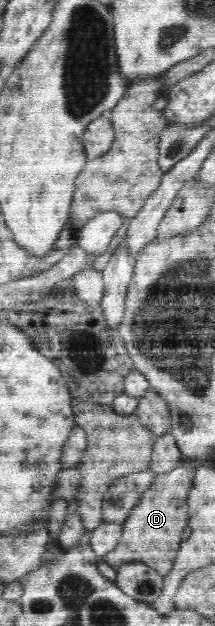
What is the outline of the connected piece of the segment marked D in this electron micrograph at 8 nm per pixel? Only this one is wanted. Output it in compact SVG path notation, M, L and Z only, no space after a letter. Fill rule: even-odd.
M191 454L183 456L173 470L156 475L153 485L143 492L138 505L134 506L122 524L122 535L117 546L101 556L101 564L112 568L127 562L141 561L157 570L159 574L167 574L174 566L183 540L181 534L191 518L188 500L195 484L197 468L199 468L197 455Z

